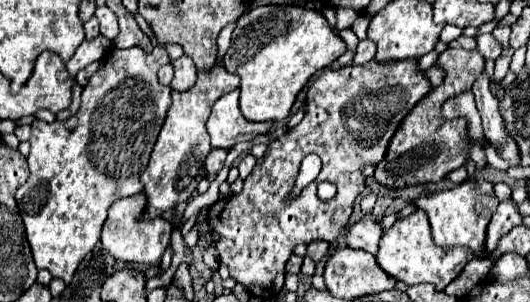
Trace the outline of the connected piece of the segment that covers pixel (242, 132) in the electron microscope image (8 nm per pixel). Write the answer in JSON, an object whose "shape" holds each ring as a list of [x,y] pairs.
{"shape":[[[239,89],[219,97],[211,107],[211,117],[207,121],[207,131],[211,135],[211,147],[231,149],[235,143],[251,141],[257,135],[267,133],[271,121],[253,123],[241,115],[239,109]]]}

